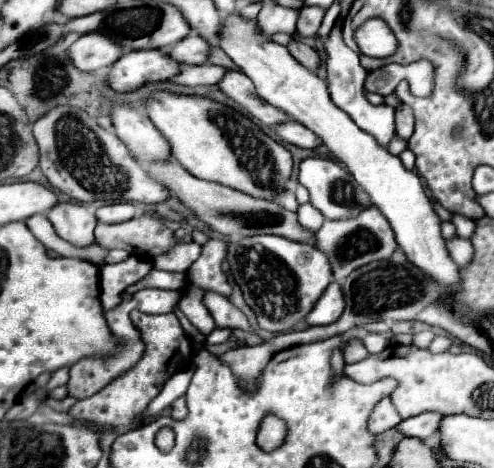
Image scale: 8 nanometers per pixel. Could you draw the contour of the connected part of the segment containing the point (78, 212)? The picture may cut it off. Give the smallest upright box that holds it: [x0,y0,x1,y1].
[47,202,97,248]

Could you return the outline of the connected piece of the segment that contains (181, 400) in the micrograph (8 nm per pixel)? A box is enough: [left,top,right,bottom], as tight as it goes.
[171,395,188,420]

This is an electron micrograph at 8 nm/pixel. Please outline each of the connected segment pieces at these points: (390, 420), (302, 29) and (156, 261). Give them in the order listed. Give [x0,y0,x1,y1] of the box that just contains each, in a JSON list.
[[369,398,403,434],[297,6,325,38],[153,242,201,272]]

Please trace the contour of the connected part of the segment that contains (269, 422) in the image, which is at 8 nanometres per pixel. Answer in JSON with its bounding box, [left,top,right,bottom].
[257,414,287,450]

